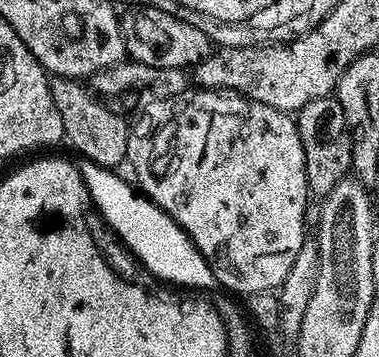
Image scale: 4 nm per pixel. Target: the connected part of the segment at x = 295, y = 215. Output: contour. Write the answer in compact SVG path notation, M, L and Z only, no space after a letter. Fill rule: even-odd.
M213 88L202 90L188 90L177 94L173 98L161 98L160 100L148 99L139 121L130 125L129 146L127 147L126 163L131 164L135 176L139 179L138 187L149 200L168 213L191 237L192 242L199 248L200 253L211 264L212 270L220 285L227 288L231 294L243 292L270 292L282 285L290 268L294 266L297 258L300 241L305 236L303 231L303 215L307 212L307 200L309 201L309 189L307 175L305 174L305 150L301 146L298 123L288 113L277 110L273 106L265 106L261 102L251 100L248 96L242 96L240 92L224 92Z

